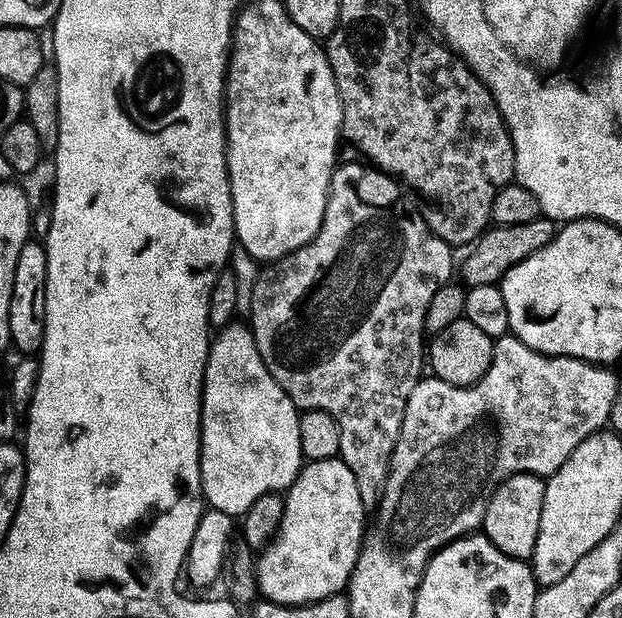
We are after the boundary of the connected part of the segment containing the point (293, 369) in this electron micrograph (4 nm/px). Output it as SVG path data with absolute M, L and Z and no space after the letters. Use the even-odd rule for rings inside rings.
M347 162L344 166L343 163L336 165L335 171L331 174L331 190L327 194L325 216L315 239L306 242L299 250L294 250L293 253L287 254L279 261L270 263L260 273L251 297L249 325L257 344L257 352L261 352L261 360L265 360L265 368L269 368L273 380L277 380L281 388L285 388L285 392L295 401L300 411L329 412L329 416L337 420L341 428L339 457L343 459L349 472L353 472L357 480L357 492L361 492L364 507L375 508L378 507L379 497L383 494L383 485L387 483L391 457L395 451L397 436L401 432L401 424L405 416L405 404L409 404L409 392L413 392L413 388L419 383L425 370L425 331L423 328L425 312L429 308L429 300L433 300L433 292L437 292L437 288L441 288L446 282L452 281L451 254L453 250L445 240L441 240L428 228L422 213L415 212L410 222L405 215L395 211L395 193L401 190L400 183L396 179L370 164L359 162Z

